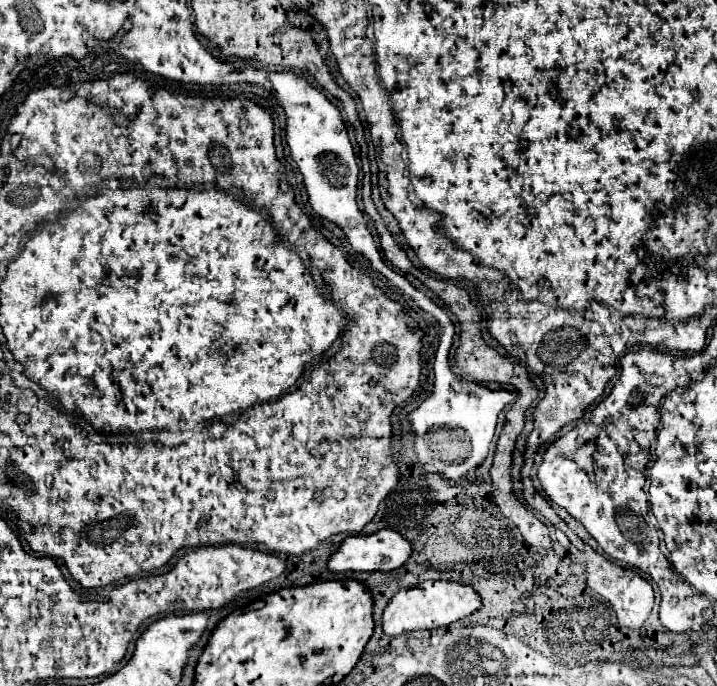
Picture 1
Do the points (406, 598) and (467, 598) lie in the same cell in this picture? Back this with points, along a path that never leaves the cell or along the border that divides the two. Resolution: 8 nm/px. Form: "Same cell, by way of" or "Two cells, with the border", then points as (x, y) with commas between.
Same cell, by way of (435, 606)

